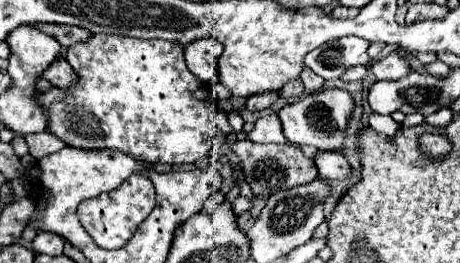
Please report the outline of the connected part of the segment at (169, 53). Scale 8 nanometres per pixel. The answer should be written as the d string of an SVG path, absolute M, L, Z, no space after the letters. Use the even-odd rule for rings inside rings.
M94 34L90 42L70 46L66 60L78 72L80 82L70 88L52 88L38 96L38 102L48 106L48 130L62 138L68 146L98 150L112 148L122 150L152 168L154 162L186 164L204 158L210 150L220 148L226 136L216 138L216 128L210 122L214 112L212 88L200 82L184 62L184 48L166 40L140 40L128 36Z

